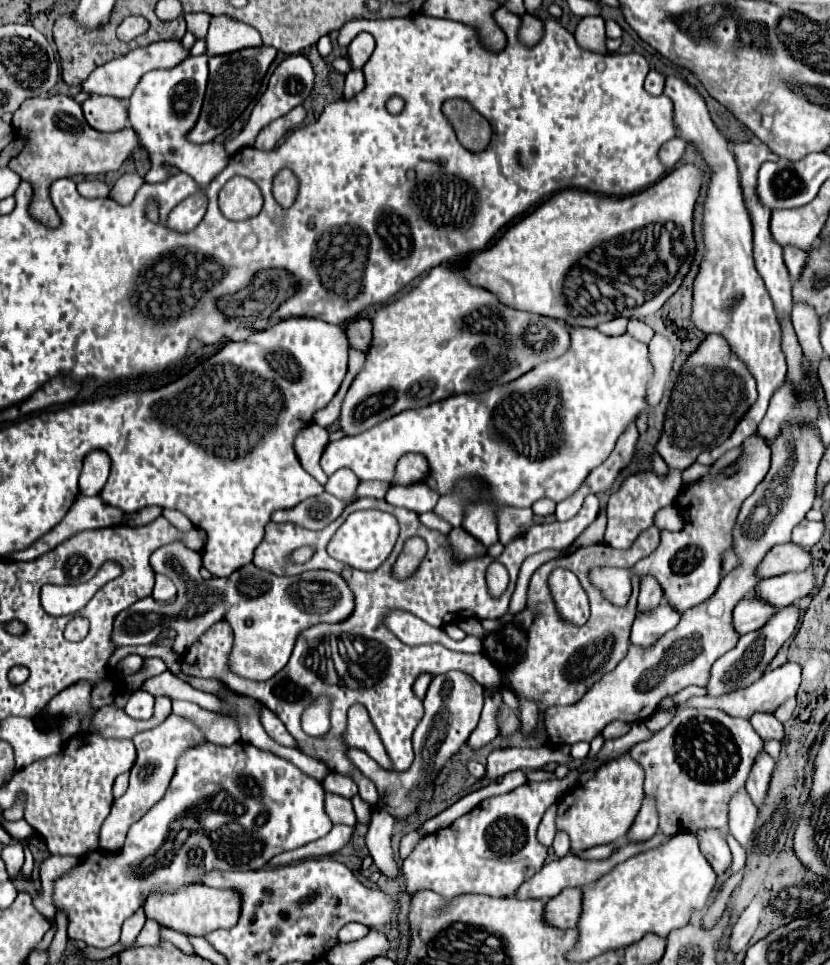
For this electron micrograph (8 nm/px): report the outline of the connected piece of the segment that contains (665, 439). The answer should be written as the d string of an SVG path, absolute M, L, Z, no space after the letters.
M705 335L697 349L687 357L671 391L657 453L661 453L669 467L687 469L695 463L699 453L721 445L729 433L733 433L737 421L741 421L743 413L753 405L753 399L757 399L755 381L741 361L733 357L725 339L719 335Z

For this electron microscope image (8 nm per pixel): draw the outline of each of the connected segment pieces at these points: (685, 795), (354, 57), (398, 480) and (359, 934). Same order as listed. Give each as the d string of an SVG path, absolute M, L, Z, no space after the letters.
M681 707L677 709L675 717L669 725L661 731L653 733L649 741L637 743L631 749L631 757L639 761L645 769L645 795L653 795L657 799L659 809L659 829L665 835L673 835L673 819L677 819L679 831L693 831L693 829L727 829L727 803L729 797L745 785L749 775L749 767L753 765L757 753L763 749L763 739L755 733L749 719L731 717L721 709L695 709L695 707Z
M359 33L347 47L347 59L351 63L351 69L361 69L375 49L375 39L371 33Z
M405 455L397 463L397 473L393 479L393 485L409 485L419 483L427 477L427 461L421 455Z
M349 923L341 929L339 941L357 941L357 939L363 939L367 933L369 933L369 927L365 927L361 923Z

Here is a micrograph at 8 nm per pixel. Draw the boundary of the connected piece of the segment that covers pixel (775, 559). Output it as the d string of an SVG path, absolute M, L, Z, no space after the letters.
M785 543L785 545L773 547L765 555L765 559L757 567L757 577L767 579L789 571L805 571L807 567L811 567L811 555L803 551L799 545Z

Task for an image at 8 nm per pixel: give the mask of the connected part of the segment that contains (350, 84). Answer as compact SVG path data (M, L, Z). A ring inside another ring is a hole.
M349 71L345 75L345 91L343 91L343 97L345 99L351 99L361 89L363 89L363 73L361 71Z

